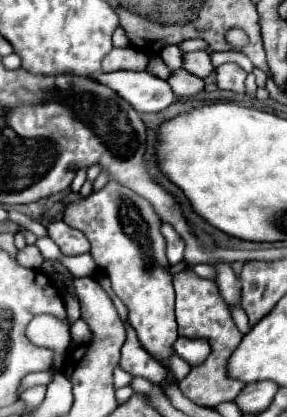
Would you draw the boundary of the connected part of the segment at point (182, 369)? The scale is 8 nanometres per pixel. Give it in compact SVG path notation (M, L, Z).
M172 356L172 358L170 358L170 362L172 362L172 368L176 366L176 368L174 368L174 372L176 372L176 378L178 378L178 380L182 380L182 378L190 372L190 364L188 364L186 360L182 360L180 356Z

